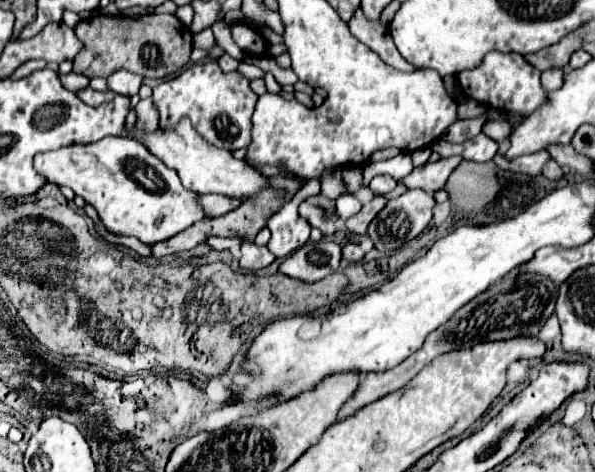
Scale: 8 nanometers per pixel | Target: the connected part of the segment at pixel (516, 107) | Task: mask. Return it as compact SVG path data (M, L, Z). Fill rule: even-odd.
M490 52L478 68L460 72L460 86L468 96L480 98L486 106L494 106L498 110L514 110L520 116L528 116L546 102L546 90L542 88L540 74L542 72L532 68L532 64L528 64L522 54Z

